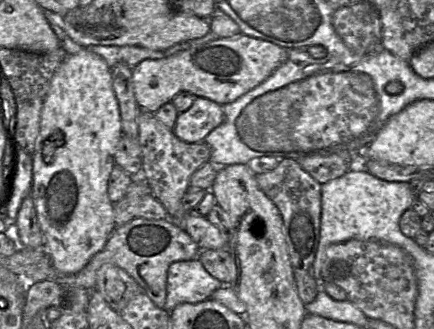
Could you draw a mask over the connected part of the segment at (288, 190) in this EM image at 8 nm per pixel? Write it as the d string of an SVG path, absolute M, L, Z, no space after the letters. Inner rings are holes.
M282 159L271 171L257 174L260 189L279 209L291 265L294 270L310 271L315 260L322 211L321 185L296 159Z

